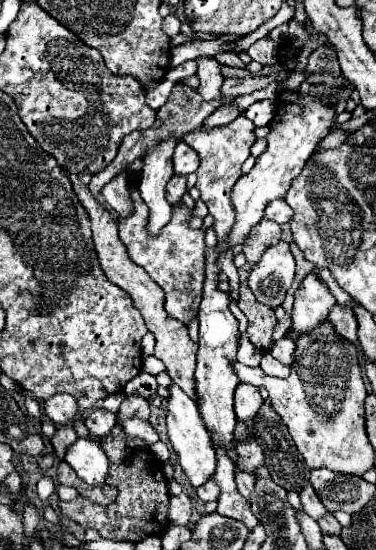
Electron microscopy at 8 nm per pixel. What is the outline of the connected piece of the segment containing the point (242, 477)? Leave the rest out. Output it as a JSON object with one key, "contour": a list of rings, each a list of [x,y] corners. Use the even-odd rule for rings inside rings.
{"contour":[[[237,472],[237,474],[235,474],[235,480],[237,480],[237,488],[239,488],[239,492],[241,492],[245,498],[251,498],[251,490],[255,488],[255,476]]]}

